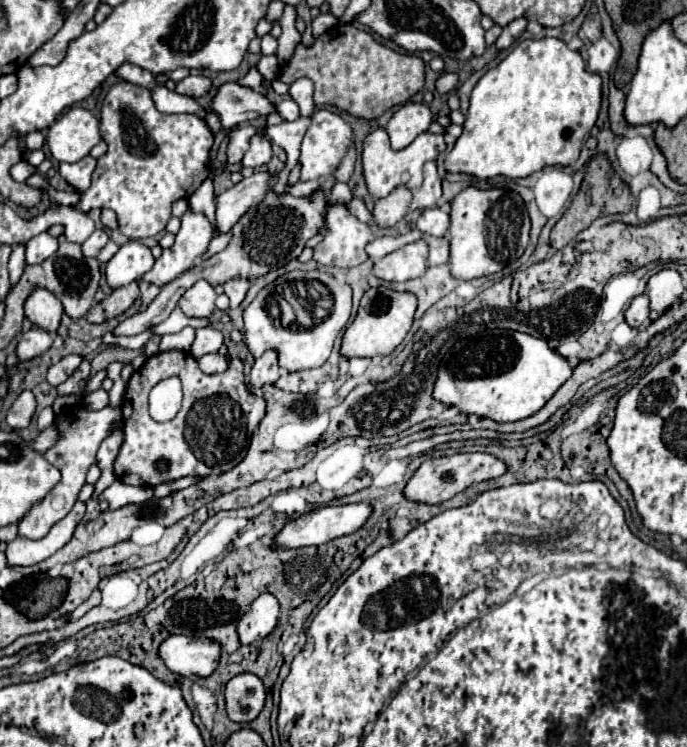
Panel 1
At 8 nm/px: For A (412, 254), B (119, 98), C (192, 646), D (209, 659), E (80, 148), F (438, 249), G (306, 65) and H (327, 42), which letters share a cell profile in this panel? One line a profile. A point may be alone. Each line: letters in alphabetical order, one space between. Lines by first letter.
A
B
C D
E
F
G H

